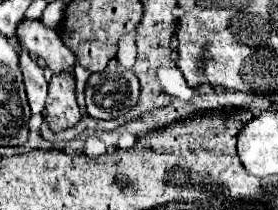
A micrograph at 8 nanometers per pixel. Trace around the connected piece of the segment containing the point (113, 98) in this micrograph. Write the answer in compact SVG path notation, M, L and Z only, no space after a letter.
M110 59L104 71L92 73L86 83L86 107L94 119L114 119L138 105L140 81L134 71Z

